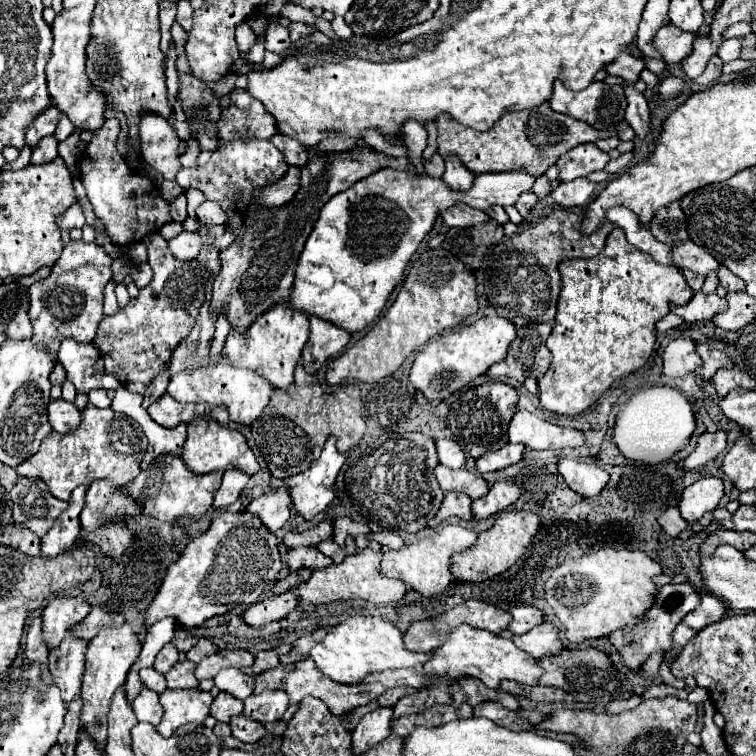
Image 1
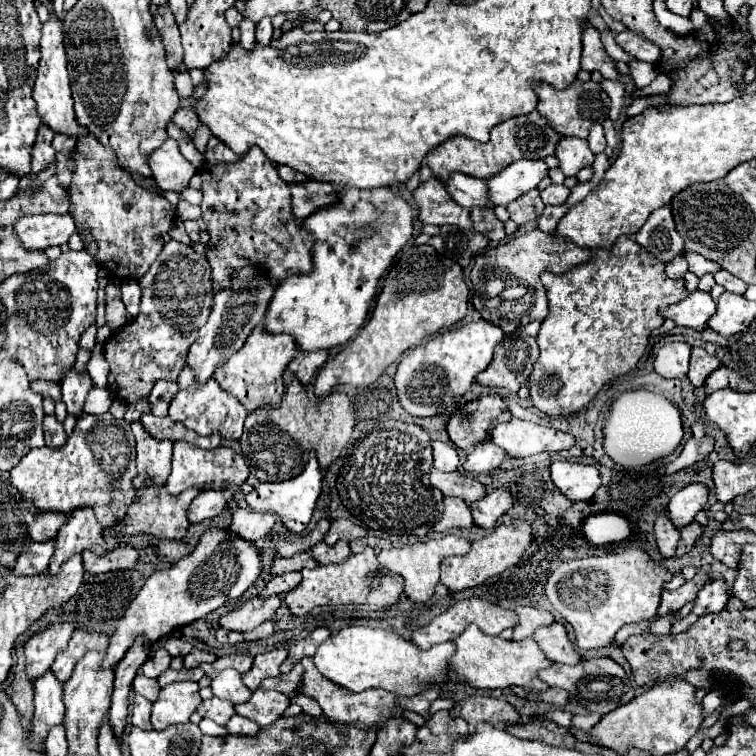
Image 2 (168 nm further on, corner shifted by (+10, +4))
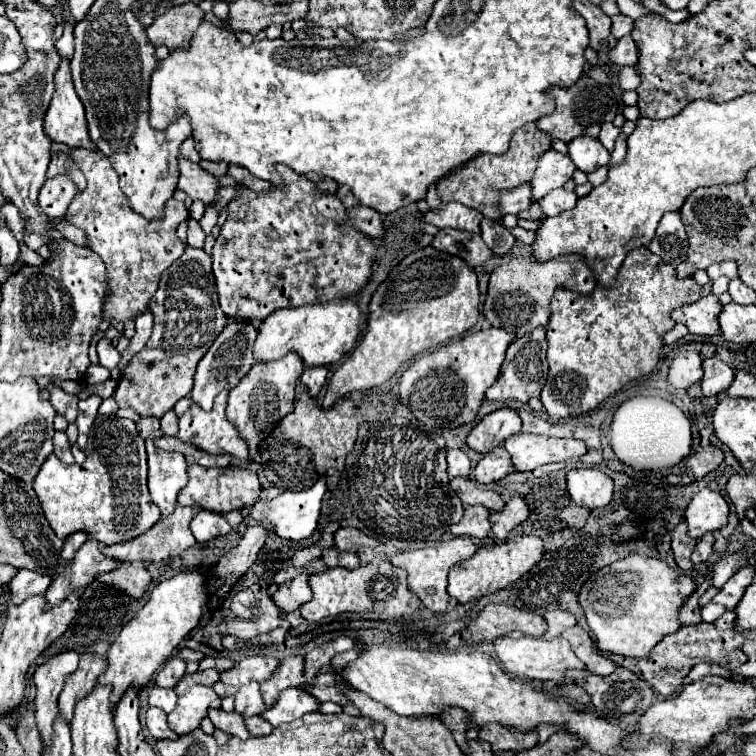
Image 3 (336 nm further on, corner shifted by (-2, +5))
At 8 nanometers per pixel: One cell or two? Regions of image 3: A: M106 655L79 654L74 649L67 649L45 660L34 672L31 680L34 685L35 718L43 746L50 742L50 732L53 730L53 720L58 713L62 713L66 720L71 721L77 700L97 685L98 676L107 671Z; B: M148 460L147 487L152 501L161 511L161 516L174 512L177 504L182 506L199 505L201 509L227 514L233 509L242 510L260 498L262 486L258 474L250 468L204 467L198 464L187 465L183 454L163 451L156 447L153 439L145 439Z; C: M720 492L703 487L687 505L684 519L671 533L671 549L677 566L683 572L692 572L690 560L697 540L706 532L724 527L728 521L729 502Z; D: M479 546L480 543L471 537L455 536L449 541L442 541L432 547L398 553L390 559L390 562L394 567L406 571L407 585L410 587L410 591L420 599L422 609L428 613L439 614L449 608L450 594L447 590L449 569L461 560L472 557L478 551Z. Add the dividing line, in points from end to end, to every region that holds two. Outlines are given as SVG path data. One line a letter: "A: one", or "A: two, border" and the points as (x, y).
A: two, border (79, 654), (77, 667), (64, 679), (57, 697), (56, 702), (59, 712)
B: two, border (187, 465), (187, 482), (176, 495), (177, 503)
C: two, border (684, 518), (686, 533), (696, 540)
D: one

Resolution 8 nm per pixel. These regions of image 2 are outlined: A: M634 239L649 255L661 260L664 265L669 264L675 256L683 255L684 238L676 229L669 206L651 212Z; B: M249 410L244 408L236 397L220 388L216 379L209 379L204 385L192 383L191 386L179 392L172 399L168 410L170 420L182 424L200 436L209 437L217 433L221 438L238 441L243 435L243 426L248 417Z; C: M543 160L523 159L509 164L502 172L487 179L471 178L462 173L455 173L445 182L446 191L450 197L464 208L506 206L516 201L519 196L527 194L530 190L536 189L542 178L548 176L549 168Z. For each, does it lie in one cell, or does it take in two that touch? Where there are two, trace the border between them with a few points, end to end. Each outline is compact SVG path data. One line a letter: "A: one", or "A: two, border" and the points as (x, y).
A: one
B: one
C: two, border (487, 179), (488, 198), (495, 205)

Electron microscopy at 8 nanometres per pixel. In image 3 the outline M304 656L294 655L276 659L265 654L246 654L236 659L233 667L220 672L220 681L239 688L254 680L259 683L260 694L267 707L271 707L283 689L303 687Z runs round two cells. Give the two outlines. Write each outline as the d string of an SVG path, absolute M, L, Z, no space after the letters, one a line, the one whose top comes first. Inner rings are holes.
M246 654L241 659L236 659L233 667L220 672L220 681L226 685L239 688L254 680L264 682L273 671L276 671L280 660L265 654L253 656Z
M294 655L280 660L276 671L273 671L264 682L259 683L260 694L267 707L271 707L283 689L303 687L304 656Z

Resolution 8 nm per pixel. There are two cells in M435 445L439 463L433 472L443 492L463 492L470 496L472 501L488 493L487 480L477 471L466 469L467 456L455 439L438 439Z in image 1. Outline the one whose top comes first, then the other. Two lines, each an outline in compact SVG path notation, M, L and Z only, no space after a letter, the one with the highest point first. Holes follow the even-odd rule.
M438 439L435 445L440 464L452 469L465 467L467 456L455 439Z
M438 463L434 468L434 477L440 489L445 491L463 492L472 501L488 493L489 484L477 471L470 471L466 467L459 469L447 468Z

